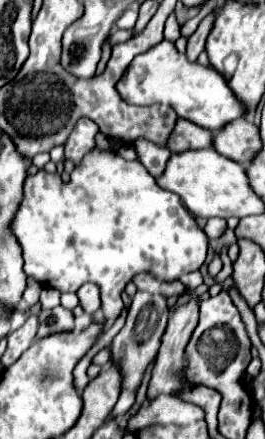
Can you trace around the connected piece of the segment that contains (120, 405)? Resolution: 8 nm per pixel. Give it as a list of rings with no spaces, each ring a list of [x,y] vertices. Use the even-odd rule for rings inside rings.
[[[121,392],[117,404],[113,406],[113,410],[109,414],[109,418],[121,418],[133,406],[133,402],[135,402],[135,392]]]

